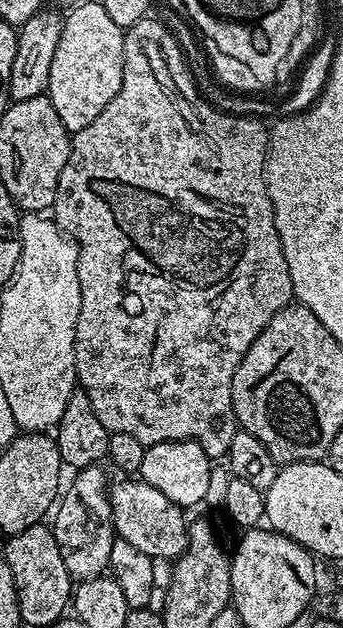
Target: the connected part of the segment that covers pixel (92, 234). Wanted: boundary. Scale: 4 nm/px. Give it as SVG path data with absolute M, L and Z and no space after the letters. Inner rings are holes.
M144 18L125 29L124 74L120 90L93 122L88 122L84 130L73 133L68 162L64 162L64 170L60 170L60 182L56 186L52 219L78 245L80 318L76 322L77 387L88 394L88 402L92 402L96 418L100 418L109 433L130 434L145 446L169 440L195 440L204 454L222 458L228 446L232 446L232 438L238 428L238 419L232 410L232 374L236 374L236 366L240 366L260 330L264 330L275 314L294 300L292 278L288 274L288 262L284 262L284 250L280 246L280 234L276 230L266 185L266 151L270 149L270 133L267 125L261 124L261 119L230 115L216 108L210 100L206 101L206 96L194 82L176 36L161 19L150 19ZM150 52L168 52L168 60L164 60L164 56L152 56ZM180 82L186 82L186 92ZM148 94L160 102L154 102L156 108L150 108L146 102ZM156 116L162 116L166 122L156 122Z

